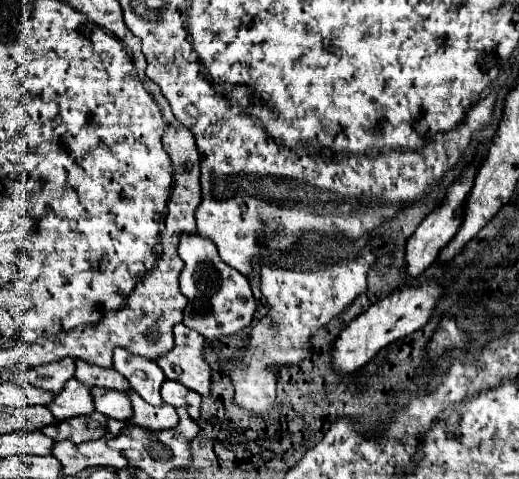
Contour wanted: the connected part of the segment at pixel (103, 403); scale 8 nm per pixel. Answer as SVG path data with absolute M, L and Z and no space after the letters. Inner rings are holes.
M92 389L92 399L94 399L94 411L110 419L126 421L132 415L132 407L128 405L126 393L116 393L108 389Z

